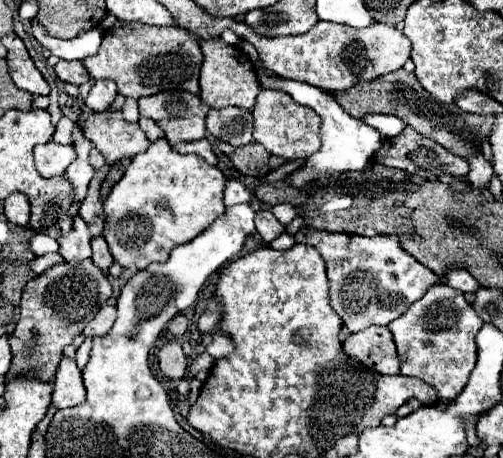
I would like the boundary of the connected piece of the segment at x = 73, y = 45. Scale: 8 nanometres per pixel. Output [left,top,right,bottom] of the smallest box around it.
[32,21,102,59]

